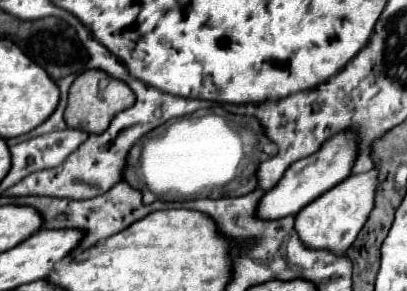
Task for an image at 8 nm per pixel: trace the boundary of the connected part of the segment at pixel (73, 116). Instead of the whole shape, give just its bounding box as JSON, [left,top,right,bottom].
[64,72,136,134]

